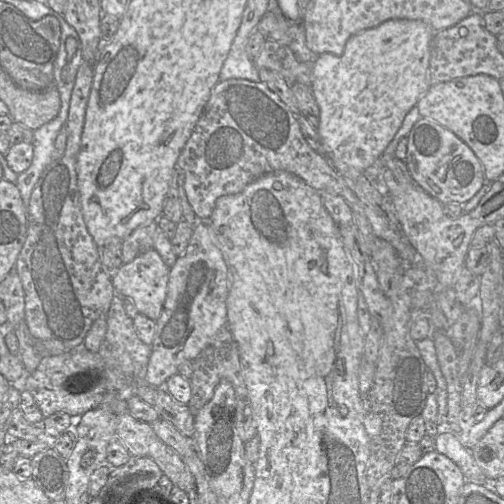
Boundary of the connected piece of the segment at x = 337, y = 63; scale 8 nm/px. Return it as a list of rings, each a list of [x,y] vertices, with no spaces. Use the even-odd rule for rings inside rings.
[[[393,19],[353,35],[341,55],[323,53],[313,62],[312,92],[320,109],[317,127],[328,161],[343,178],[362,175],[384,152],[406,114],[430,87],[428,68],[433,31],[421,20]]]

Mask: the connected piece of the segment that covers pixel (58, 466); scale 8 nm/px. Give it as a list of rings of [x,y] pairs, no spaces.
[[[48,447],[31,458],[31,467],[31,479],[48,499],[63,500],[68,480],[66,460],[53,447]]]

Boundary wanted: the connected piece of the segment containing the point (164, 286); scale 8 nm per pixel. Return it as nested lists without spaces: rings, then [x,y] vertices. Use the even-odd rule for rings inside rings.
[[[155,249],[123,263],[112,277],[114,288],[135,304],[140,314],[156,321],[167,296],[170,267]]]

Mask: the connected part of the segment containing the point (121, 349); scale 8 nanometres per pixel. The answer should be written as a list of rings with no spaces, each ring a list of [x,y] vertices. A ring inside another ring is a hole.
[[[113,298],[106,321],[107,331],[97,352],[81,347],[44,357],[38,367],[26,374],[19,384],[33,396],[44,418],[58,412],[81,417],[85,412],[102,405],[106,394],[128,394],[134,383],[143,378],[151,346],[139,339],[122,299]]]

